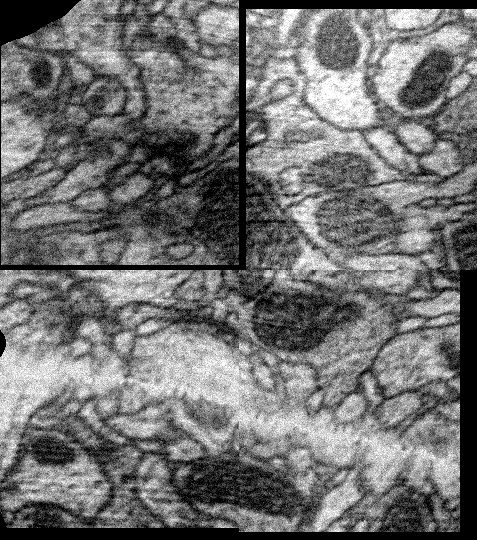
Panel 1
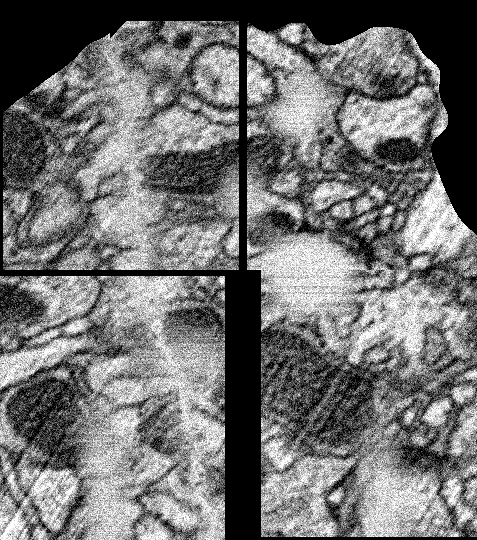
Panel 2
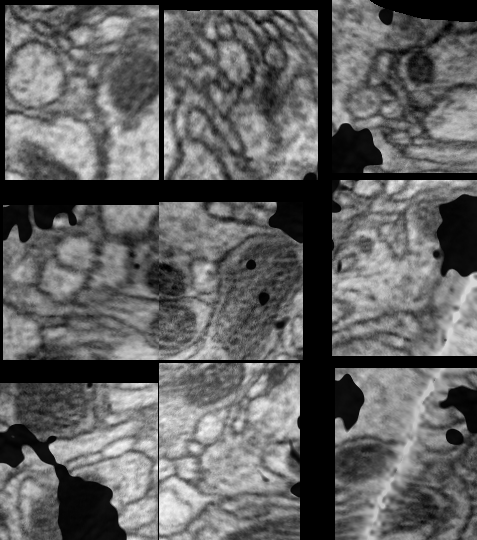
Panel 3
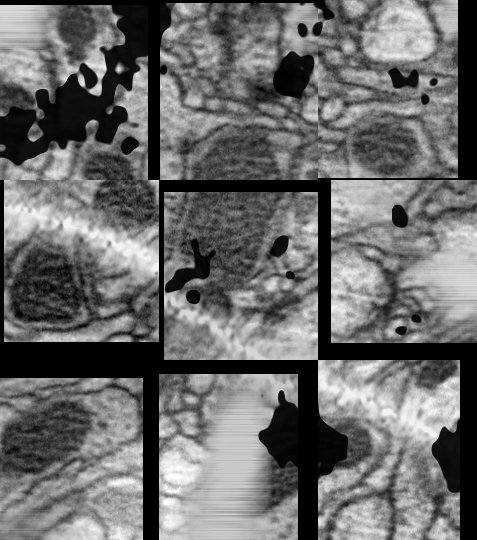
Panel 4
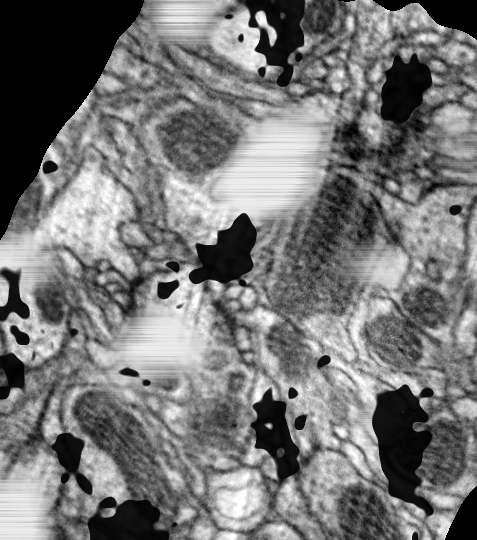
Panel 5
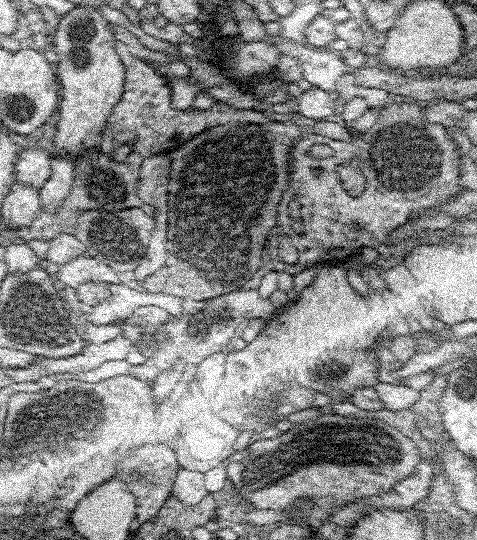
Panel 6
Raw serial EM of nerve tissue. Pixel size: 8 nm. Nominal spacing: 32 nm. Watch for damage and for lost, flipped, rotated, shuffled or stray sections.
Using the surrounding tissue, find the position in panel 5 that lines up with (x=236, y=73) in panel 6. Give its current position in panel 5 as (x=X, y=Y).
(x=379, y=147)

